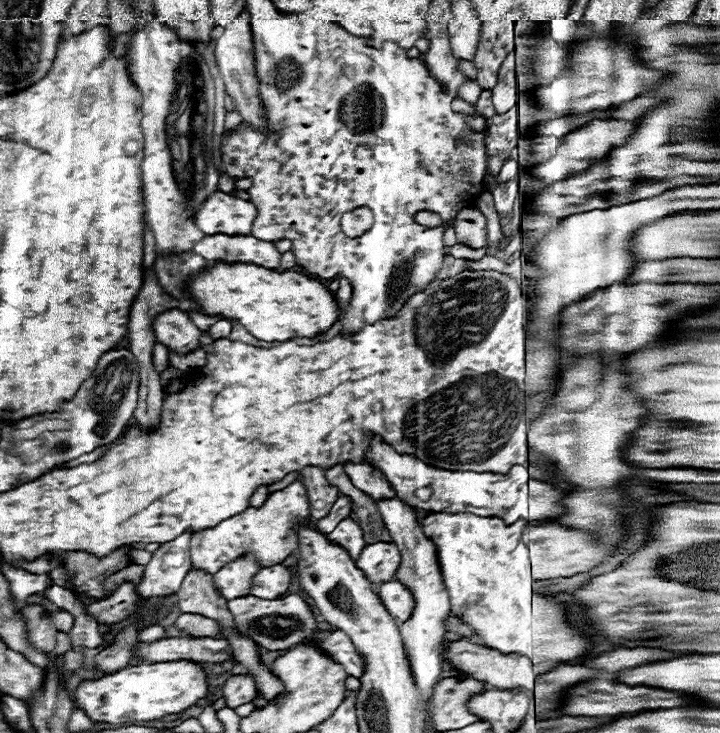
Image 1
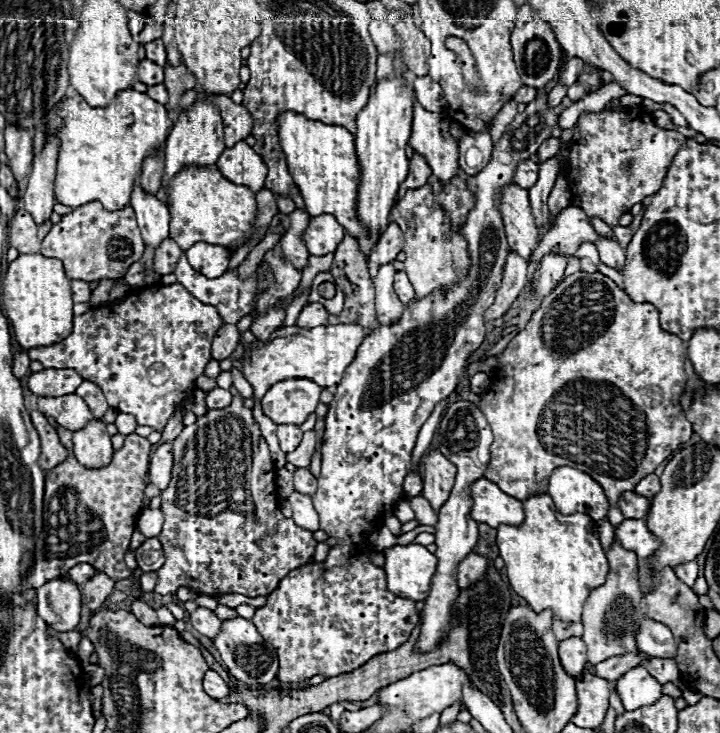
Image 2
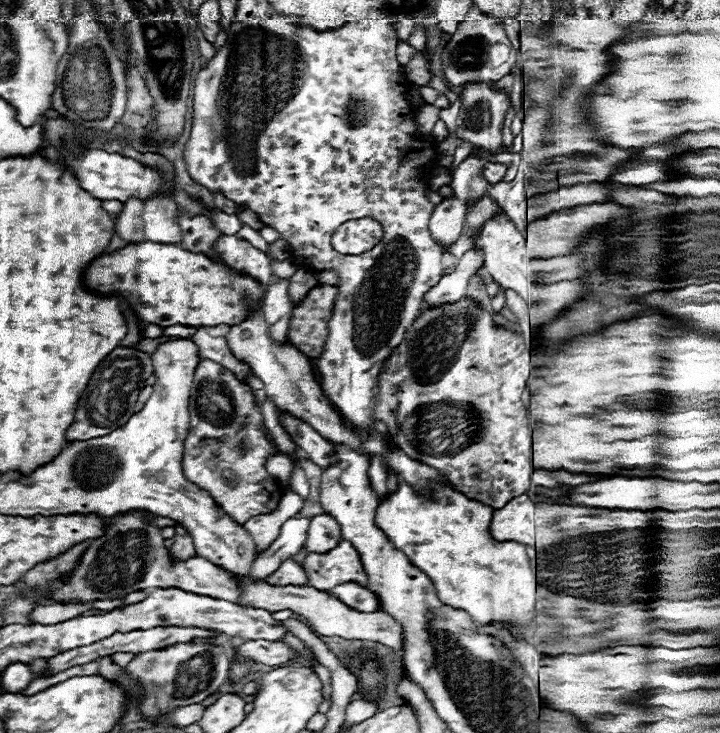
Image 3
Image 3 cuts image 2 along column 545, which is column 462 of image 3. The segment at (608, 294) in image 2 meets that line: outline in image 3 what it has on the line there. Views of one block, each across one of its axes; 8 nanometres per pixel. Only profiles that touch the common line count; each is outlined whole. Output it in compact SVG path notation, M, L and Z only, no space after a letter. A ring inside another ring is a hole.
M462 298L456 304L444 304L440 308L424 310L414 320L414 324L406 330L406 336L404 336L402 344L392 352L392 356L386 360L384 368L380 370L380 378L378 378L380 406L376 408L374 418L376 420L384 420L384 424L388 426L390 434L394 436L396 444L402 448L404 454L408 454L412 460L418 460L422 464L428 464L428 466L436 468L452 484L454 490L462 492L470 500L482 502L482 504L492 506L492 508L502 508L514 496L520 496L520 494L528 492L530 472L534 470L532 468L532 430L528 428L526 406L520 400L520 394L526 388L528 376L530 376L530 346L524 344L524 338L516 336L516 334L512 334L512 332L508 332L508 330L504 330L500 326L496 326L492 322L492 314L490 312L478 308L472 300Z

